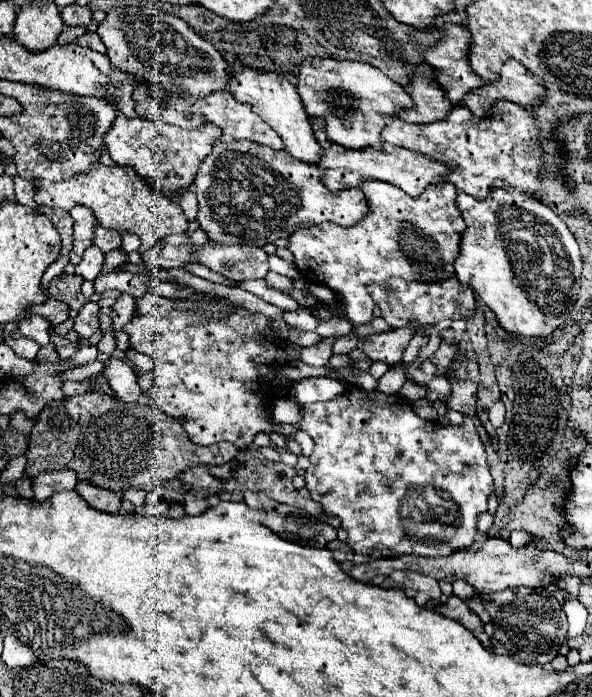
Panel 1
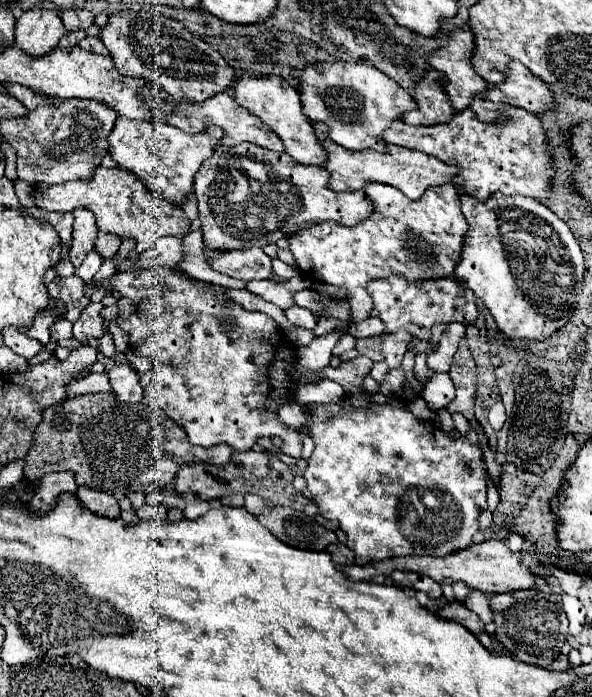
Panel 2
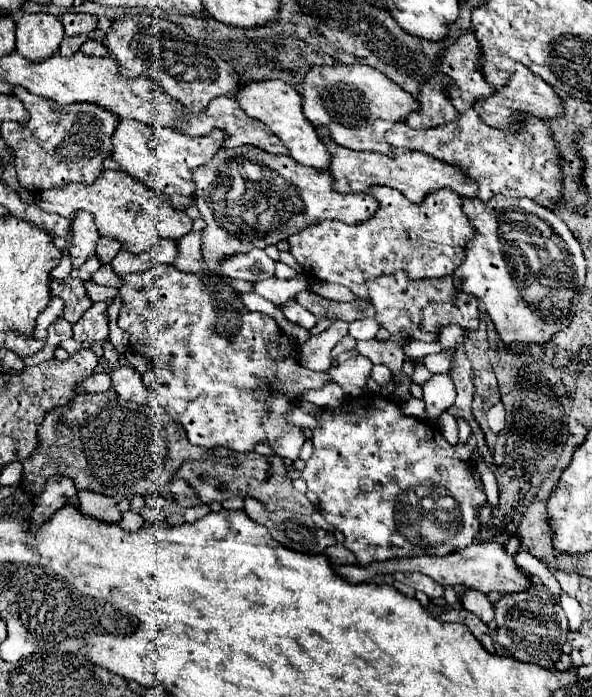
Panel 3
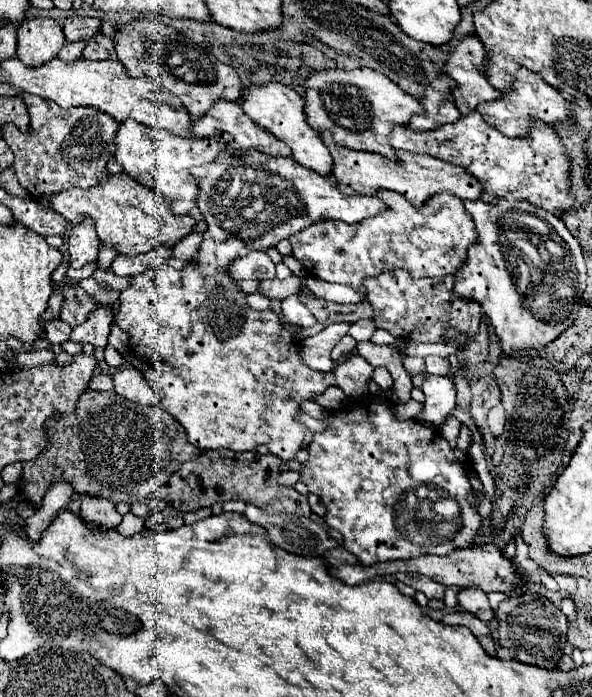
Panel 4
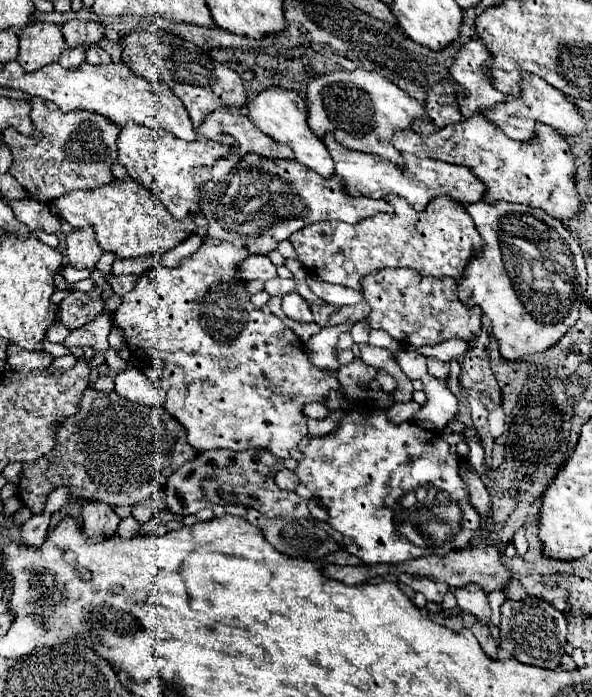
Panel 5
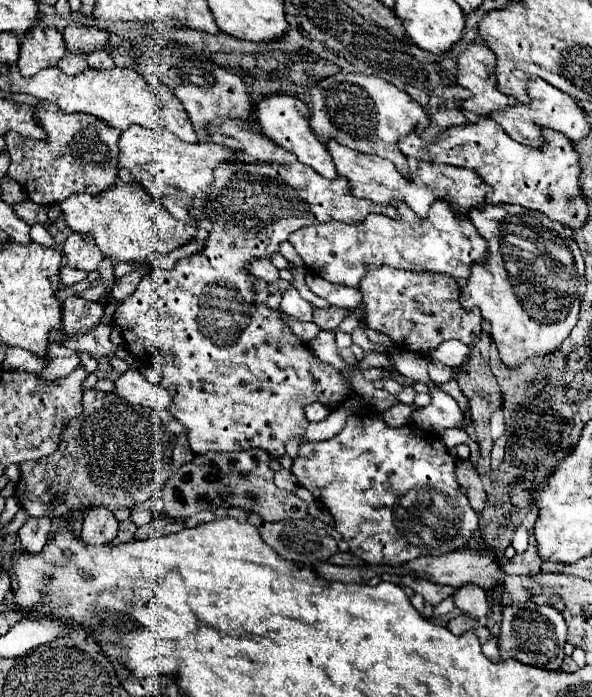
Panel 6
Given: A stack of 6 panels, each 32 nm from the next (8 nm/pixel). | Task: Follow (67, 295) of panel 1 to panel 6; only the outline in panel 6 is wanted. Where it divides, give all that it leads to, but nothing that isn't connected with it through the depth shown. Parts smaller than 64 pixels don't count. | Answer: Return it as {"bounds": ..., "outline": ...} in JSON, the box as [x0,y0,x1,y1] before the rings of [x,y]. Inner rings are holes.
{"bounds":[62,294,104,336],"outline":[[[76,294],[62,302],[62,326],[68,336],[92,330],[102,316],[104,316],[102,300],[90,302]]]}

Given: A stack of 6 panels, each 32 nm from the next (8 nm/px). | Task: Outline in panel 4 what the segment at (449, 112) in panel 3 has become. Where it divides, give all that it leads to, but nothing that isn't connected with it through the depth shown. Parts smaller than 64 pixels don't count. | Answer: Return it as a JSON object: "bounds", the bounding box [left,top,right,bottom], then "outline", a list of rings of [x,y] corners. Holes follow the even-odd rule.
{"bounds":[408,82,460,130],"outline":[[[436,82],[424,88],[424,96],[420,98],[420,104],[424,108],[424,114],[412,116],[412,120],[408,122],[412,130],[434,130],[440,128],[442,124],[456,122],[460,118],[460,112],[456,110],[448,88],[440,90]]]}

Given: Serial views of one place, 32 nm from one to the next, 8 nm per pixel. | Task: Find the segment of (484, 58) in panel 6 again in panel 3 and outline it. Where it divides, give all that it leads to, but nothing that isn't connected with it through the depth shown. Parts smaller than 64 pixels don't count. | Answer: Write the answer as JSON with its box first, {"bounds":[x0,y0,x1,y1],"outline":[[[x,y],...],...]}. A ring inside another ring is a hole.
{"bounds":[436,32,494,112],"outline":[[[464,32],[444,50],[440,60],[436,60],[438,70],[452,80],[448,94],[458,112],[466,112],[476,100],[494,92],[494,88],[490,88],[484,76],[478,72],[478,54],[480,44],[476,36],[472,32]]]}

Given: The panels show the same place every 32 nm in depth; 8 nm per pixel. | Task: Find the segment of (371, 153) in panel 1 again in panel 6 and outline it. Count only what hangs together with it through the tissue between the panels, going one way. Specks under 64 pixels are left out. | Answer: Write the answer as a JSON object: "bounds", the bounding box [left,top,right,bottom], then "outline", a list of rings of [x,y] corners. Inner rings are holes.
{"bounds":[326,140,490,216],"outline":[[[336,140],[326,142],[328,152],[332,154],[332,160],[336,164],[338,176],[344,176],[350,184],[350,192],[356,198],[368,198],[372,202],[382,202],[382,204],[394,204],[394,200],[404,200],[418,216],[426,216],[428,208],[434,200],[444,198],[452,204],[454,210],[458,212],[468,212],[472,206],[484,204],[484,196],[490,192],[490,186],[484,184],[476,172],[468,168],[452,168],[452,166],[438,166],[438,164],[424,164],[424,160],[416,160],[408,156],[408,166],[410,166],[410,178],[400,176],[396,166],[380,156],[372,154],[362,154],[350,148],[340,146]]]}

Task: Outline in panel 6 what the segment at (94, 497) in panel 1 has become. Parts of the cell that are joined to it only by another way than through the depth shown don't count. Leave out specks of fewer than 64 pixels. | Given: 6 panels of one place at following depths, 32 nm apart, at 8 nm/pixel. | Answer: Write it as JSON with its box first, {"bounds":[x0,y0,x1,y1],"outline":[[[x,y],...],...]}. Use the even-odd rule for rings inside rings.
{"bounds":[82,508,118,544],"outline":[[[88,508],[84,512],[84,526],[82,526],[82,538],[90,544],[106,544],[116,538],[118,532],[118,520],[108,508]]]}

